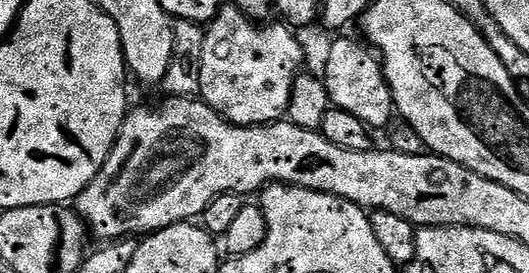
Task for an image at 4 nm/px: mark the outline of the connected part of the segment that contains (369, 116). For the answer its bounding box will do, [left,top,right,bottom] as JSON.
[322,36,394,130]

